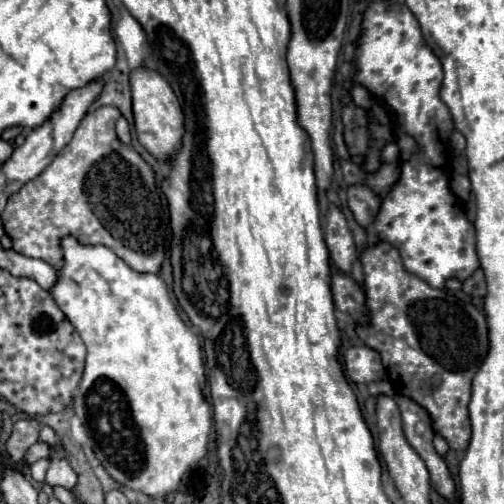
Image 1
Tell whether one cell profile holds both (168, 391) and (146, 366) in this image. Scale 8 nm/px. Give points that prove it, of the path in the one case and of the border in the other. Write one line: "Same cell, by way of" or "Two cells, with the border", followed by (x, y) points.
Same cell, by way of (160, 375)

